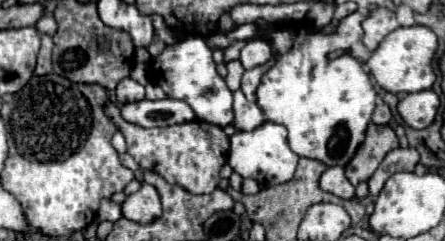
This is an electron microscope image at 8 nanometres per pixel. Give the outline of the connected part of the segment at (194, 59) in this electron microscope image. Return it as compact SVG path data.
M186 36L178 44L166 46L160 56L152 60L152 82L158 84L168 98L184 100L196 114L198 120L228 126L234 120L232 112L232 90L226 86L226 80L216 72L212 60L212 50L206 46L206 40L200 36Z

